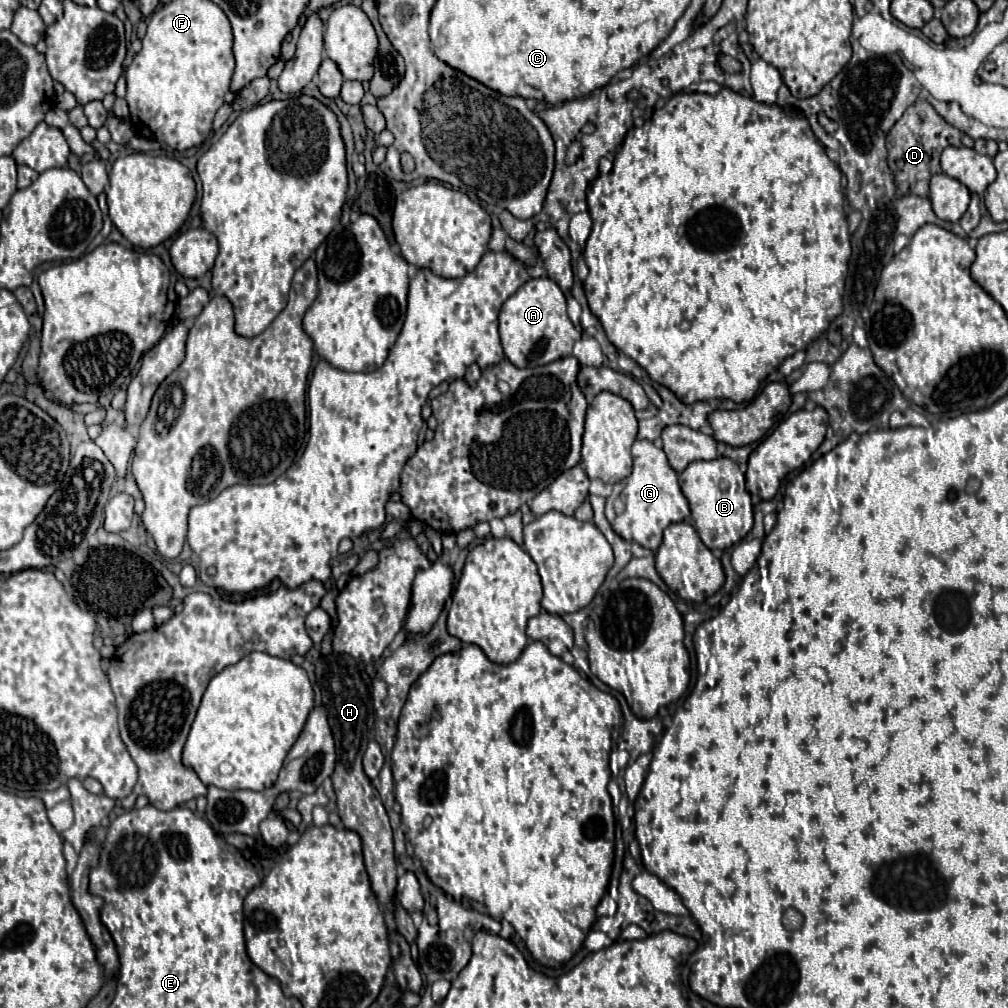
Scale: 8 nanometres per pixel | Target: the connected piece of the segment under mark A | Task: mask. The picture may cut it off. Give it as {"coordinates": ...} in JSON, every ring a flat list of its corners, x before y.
{"coordinates":[[547,276,527,280,505,300,499,312,499,334,505,356,517,368,537,368,571,356,573,344,581,338,581,332,575,330,567,316,567,304,561,288]]}

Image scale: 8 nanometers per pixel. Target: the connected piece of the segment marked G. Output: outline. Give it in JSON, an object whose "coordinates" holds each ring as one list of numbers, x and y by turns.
{"coordinates":[[635,440,631,454,633,454,633,472,629,478,623,480,623,483,613,486,612,494,607,498,605,516,611,528,619,536,623,536,623,540,633,540,643,548,657,552,663,540,663,530,669,524,683,522,685,518,689,518,691,510,687,498,679,488,677,474,669,466,667,456,659,446,655,446,649,440]]}

